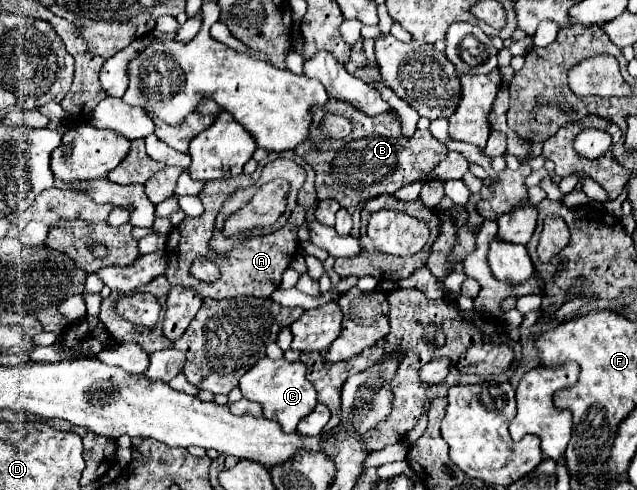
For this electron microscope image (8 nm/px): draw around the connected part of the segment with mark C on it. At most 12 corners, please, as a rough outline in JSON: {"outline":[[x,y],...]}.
{"outline":[[261,359],[245,399],[293,433],[317,405],[301,361]]}

